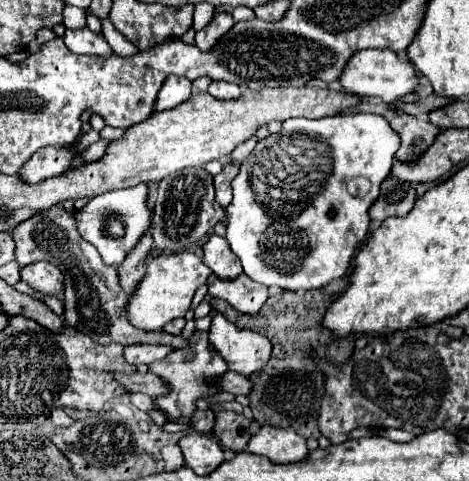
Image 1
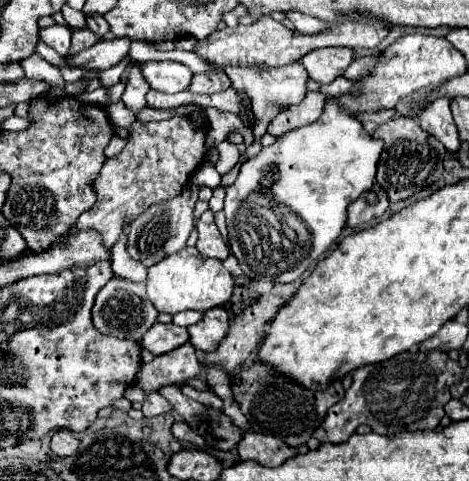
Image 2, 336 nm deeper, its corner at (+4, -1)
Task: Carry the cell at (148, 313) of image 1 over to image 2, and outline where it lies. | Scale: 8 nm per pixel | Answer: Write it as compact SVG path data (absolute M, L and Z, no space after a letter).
M184 246L180 252L148 268L146 288L148 288L148 300L156 306L158 312L168 314L176 314L180 310L204 312L208 308L222 306L224 302L230 300L234 290L234 276L224 268L220 260L202 258L196 248Z

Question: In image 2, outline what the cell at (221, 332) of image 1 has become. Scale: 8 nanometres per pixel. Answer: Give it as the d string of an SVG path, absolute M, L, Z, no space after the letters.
M222 306L206 310L200 322L188 326L190 344L202 352L216 350L226 332L228 332L228 312Z

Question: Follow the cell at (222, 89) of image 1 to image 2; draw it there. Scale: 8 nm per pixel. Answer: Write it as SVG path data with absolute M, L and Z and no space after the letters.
M218 68L218 70L206 72L206 74L194 74L188 90L194 94L214 94L214 92L226 90L228 86L230 86L228 76L224 74L224 70Z

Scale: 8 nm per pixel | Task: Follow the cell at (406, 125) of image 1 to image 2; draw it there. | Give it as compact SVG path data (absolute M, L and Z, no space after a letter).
M396 116L386 124L378 126L372 138L380 138L384 142L384 152L380 154L376 182L386 190L390 202L406 200L412 194L420 192L422 188L432 186L434 182L440 180L444 172L442 162L446 158L446 150L444 146L440 146L440 142L436 142L436 138L432 138L426 130L422 130L414 118Z

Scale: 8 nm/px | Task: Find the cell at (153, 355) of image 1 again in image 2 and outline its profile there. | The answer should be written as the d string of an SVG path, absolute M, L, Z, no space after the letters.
M156 322L142 338L142 346L146 346L154 356L166 354L186 342L188 342L188 330L182 326L176 326L172 322L168 322L168 324Z

